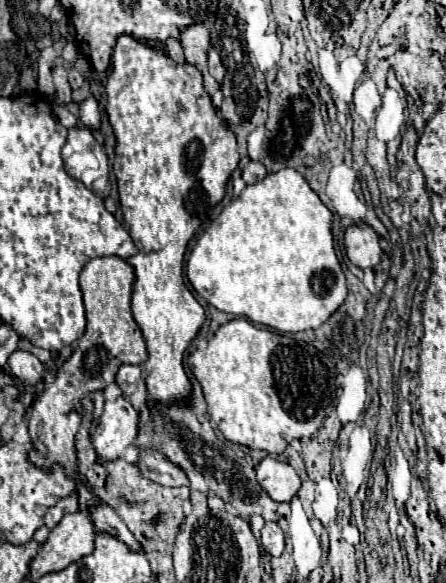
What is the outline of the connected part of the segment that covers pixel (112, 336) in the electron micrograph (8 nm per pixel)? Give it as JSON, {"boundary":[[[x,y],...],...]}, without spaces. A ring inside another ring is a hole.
{"boundary":[[[104,256],[90,260],[80,272],[80,288],[84,294],[86,308],[86,332],[78,340],[72,356],[58,368],[56,380],[46,384],[42,394],[38,394],[30,414],[28,430],[32,436],[34,450],[30,462],[48,468],[52,462],[60,462],[64,472],[76,482],[84,482],[76,472],[76,452],[74,436],[82,422],[82,398],[94,390],[104,390],[116,378],[116,372],[122,364],[144,364],[148,360],[148,350],[144,336],[130,312],[134,270],[126,260],[118,256]]]}

